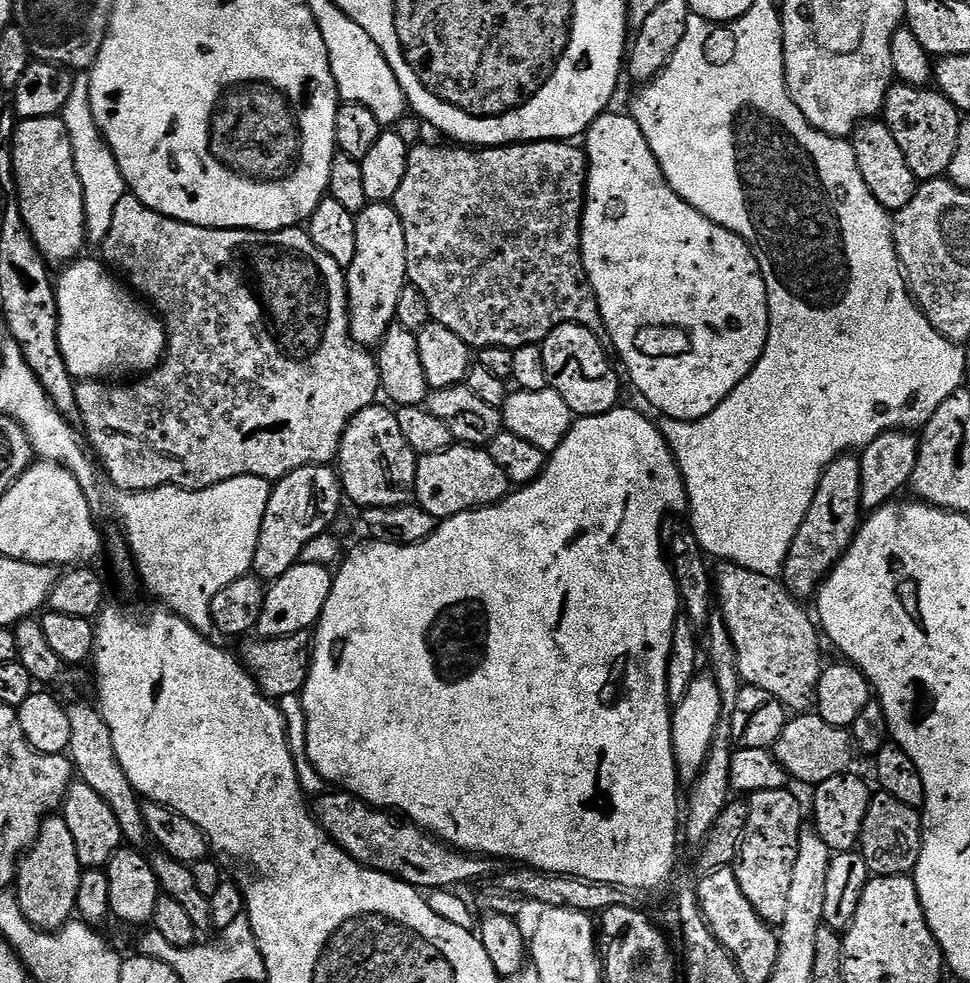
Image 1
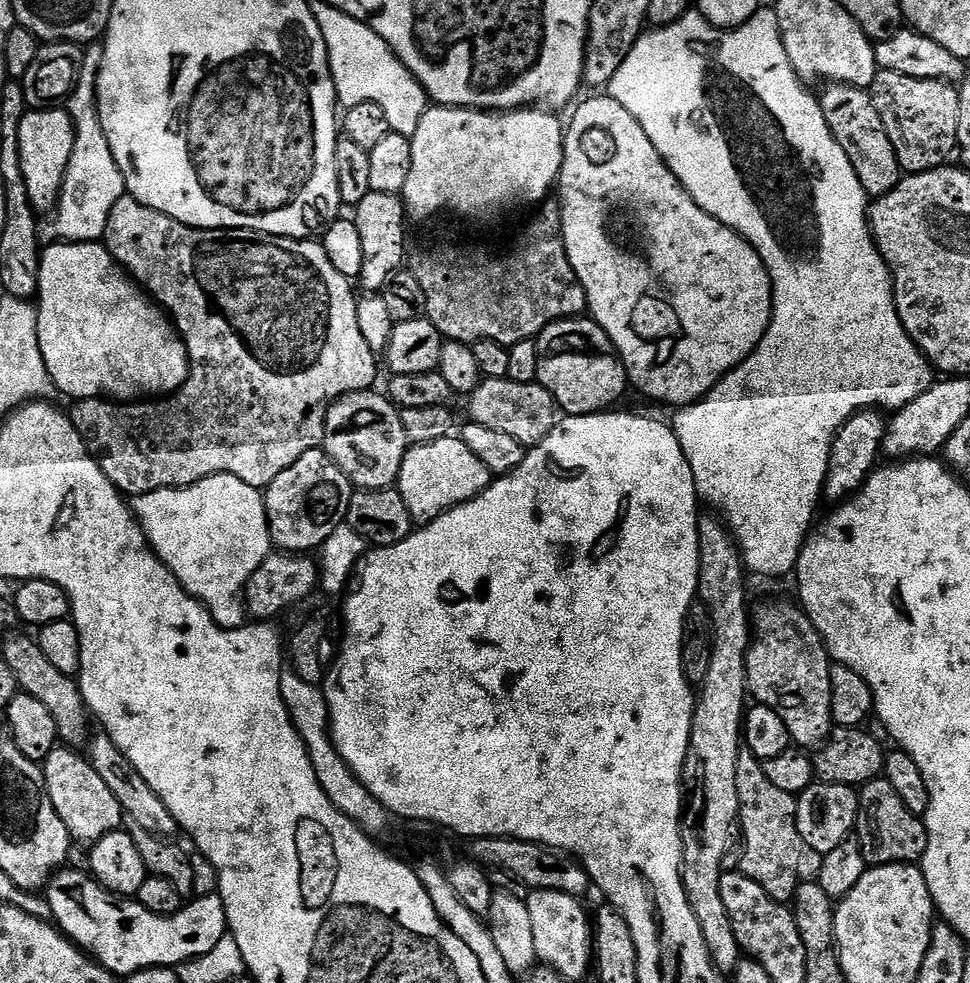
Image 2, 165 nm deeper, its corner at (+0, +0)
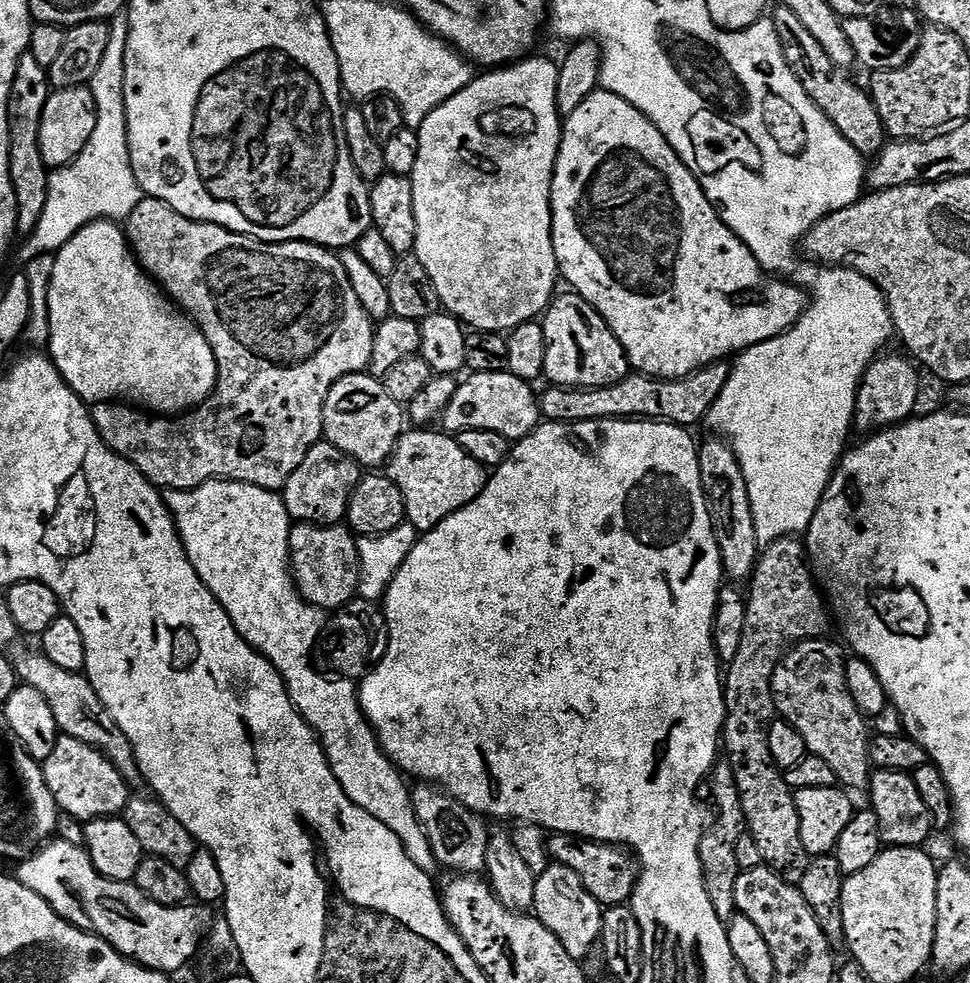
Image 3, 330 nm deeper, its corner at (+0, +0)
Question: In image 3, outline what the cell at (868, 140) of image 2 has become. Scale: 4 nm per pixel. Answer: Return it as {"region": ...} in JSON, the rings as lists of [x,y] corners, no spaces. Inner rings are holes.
{"region":[[[779,6],[773,7],[770,19],[774,22],[774,30],[778,30],[786,62],[790,70],[794,70],[798,82],[802,82],[806,94],[824,111],[826,118],[830,118],[838,134],[842,134],[842,138],[846,138],[846,142],[850,142],[850,146],[860,152],[861,157],[875,158],[884,149],[886,133],[871,95],[865,89],[863,92],[848,77],[849,73],[828,57],[826,50],[818,46],[818,38],[814,38],[814,34],[810,34],[810,30],[806,30],[806,26],[798,22],[792,11]]]}

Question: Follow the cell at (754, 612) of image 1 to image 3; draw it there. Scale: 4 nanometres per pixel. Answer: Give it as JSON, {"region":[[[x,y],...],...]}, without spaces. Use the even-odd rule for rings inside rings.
{"region":[[[828,638],[803,640],[785,652],[774,670],[772,697],[779,719],[794,726],[794,730],[806,738],[809,753],[822,758],[822,762],[834,770],[837,785],[848,790],[864,790],[874,771],[868,756],[870,724],[858,706],[854,706],[854,698],[850,698],[845,663],[846,656]]]}

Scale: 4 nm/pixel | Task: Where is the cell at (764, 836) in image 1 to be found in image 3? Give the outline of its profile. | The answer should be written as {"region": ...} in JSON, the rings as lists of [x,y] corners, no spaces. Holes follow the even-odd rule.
{"region":[[[787,536],[775,540],[761,551],[752,571],[750,581],[752,593],[747,593],[748,609],[746,626],[742,630],[742,642],[734,662],[727,665],[724,681],[724,731],[722,733],[722,752],[726,763],[732,768],[736,788],[740,791],[740,805],[744,811],[746,830],[758,842],[764,864],[771,868],[788,884],[799,885],[802,874],[808,868],[810,857],[802,846],[802,834],[798,830],[798,810],[793,789],[784,780],[784,772],[777,768],[774,758],[770,758],[768,726],[777,715],[776,703],[772,697],[774,670],[784,659],[789,648],[801,644],[803,640],[818,640],[825,635],[830,624],[830,612],[825,597],[818,587],[818,581],[810,567],[805,545],[799,539]]]}

